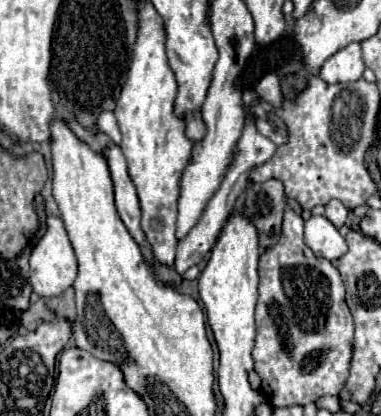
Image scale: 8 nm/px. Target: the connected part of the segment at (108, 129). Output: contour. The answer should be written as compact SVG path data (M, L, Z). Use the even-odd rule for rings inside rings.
M101 112L99 118L97 118L97 124L99 124L99 130L105 132L107 136L111 136L111 140L115 144L121 142L121 132L119 132L119 126L117 126L117 120L115 120L113 112Z

